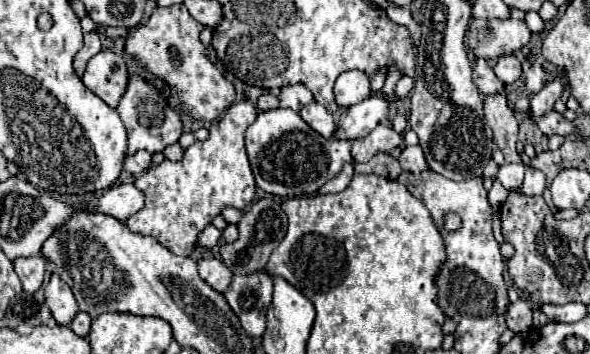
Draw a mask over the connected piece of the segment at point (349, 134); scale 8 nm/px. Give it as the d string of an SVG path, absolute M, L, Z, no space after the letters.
M381 91L371 93L361 103L349 107L339 119L339 137L341 139L357 139L365 137L375 129L375 125L383 123L389 117L389 101Z

